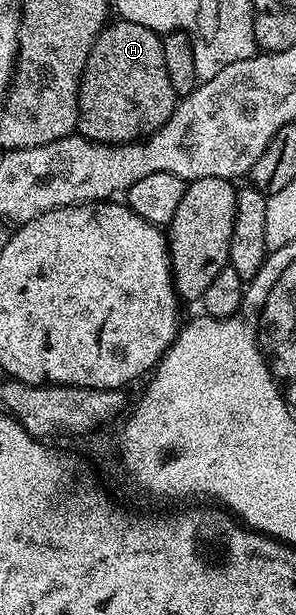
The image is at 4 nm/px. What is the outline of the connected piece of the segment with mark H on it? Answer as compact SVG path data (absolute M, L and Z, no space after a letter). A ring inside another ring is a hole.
M118 18L94 39L78 87L77 131L95 144L129 144L159 132L176 103L164 64L163 37L147 26Z

